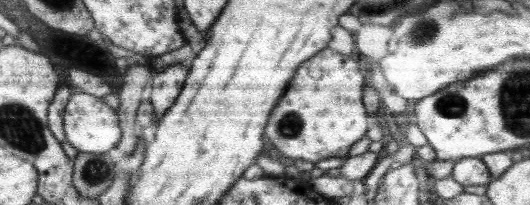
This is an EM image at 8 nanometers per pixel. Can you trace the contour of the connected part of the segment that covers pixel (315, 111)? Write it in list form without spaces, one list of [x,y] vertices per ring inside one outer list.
[[[334,49],[322,51],[304,61],[294,73],[288,91],[268,119],[268,141],[291,159],[316,164],[330,157],[344,157],[368,129],[368,115],[362,105],[364,73],[356,61]]]

